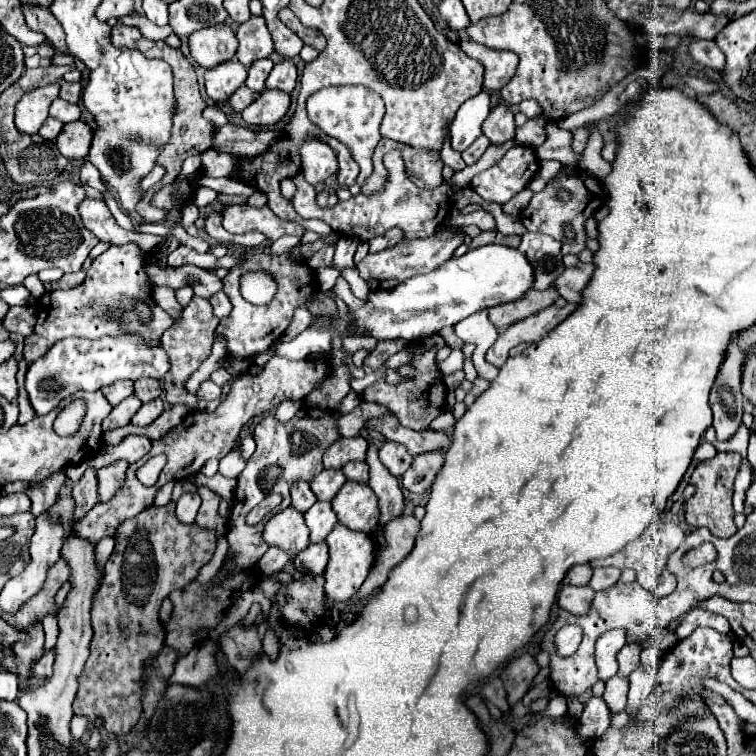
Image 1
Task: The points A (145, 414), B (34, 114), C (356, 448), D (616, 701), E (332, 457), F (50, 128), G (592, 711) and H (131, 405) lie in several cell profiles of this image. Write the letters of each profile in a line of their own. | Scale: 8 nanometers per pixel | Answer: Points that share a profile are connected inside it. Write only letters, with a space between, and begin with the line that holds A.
A
B
C E
D
F
G
H

